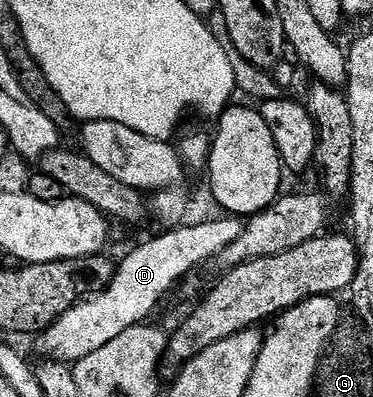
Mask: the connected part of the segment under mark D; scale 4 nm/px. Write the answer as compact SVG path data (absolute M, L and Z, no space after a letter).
M219 216L213 222L200 222L197 226L181 224L175 228L165 229L164 234L157 238L152 238L149 242L144 242L141 246L136 246L124 259L119 259L116 275L112 277L110 285L101 294L93 294L91 298L76 303L71 306L65 314L54 324L50 324L48 329L39 335L40 346L45 350L49 359L57 362L67 362L74 364L82 360L82 356L90 356L90 352L102 348L102 344L110 344L117 336L122 336L126 328L134 328L147 323L148 318L156 310L156 305L167 296L172 290L172 285L179 278L184 278L195 266L200 266L203 262L217 259L226 248L230 246L244 231L245 219L240 216Z

